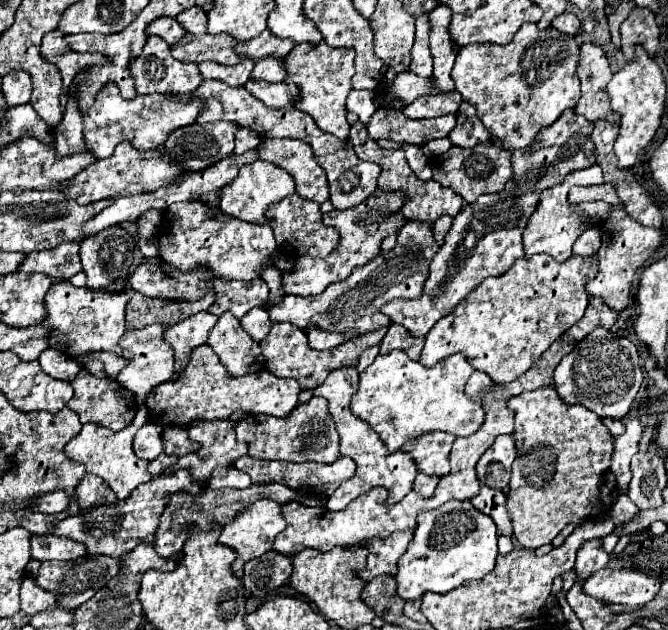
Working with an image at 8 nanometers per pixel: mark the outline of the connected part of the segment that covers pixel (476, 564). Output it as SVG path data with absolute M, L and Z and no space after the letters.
M447 501L439 509L425 511L417 517L415 537L411 539L405 555L401 557L401 561L397 565L397 569L399 569L395 575L397 595L405 601L415 601L415 599L421 599L427 591L449 593L451 589L463 585L465 581L485 577L495 567L495 557L497 557L497 525L495 525L495 521L489 515L477 511L469 501L455 501L455 505L451 505Z

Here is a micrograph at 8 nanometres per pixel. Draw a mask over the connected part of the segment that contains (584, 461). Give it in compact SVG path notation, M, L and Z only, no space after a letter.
M539 387L537 391L521 393L509 399L509 409L515 411L515 433L517 459L513 463L513 475L509 483L507 509L513 521L513 535L525 549L537 549L545 543L551 543L557 533L567 525L581 525L585 519L595 519L607 515L619 491L609 487L605 475L611 467L613 437L603 425L601 417L593 411L579 405L565 405L553 387Z

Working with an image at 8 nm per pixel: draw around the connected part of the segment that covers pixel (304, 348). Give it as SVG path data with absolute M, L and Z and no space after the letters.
M275 323L271 327L271 333L261 341L261 351L263 351L265 361L267 361L265 365L273 375L291 377L297 381L311 377L311 379L305 379L305 381L309 381L309 385L305 385L303 389L315 389L325 381L325 377L333 369L343 367L343 351L347 353L347 343L333 349L333 351L313 351L313 349L309 349L307 335L301 329L297 329L295 325L289 325L289 323Z

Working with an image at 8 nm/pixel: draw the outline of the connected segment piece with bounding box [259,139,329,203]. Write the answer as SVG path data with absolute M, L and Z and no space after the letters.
M263 139L259 157L285 169L293 181L295 191L315 203L329 199L329 185L325 171L317 165L311 147L299 139Z

